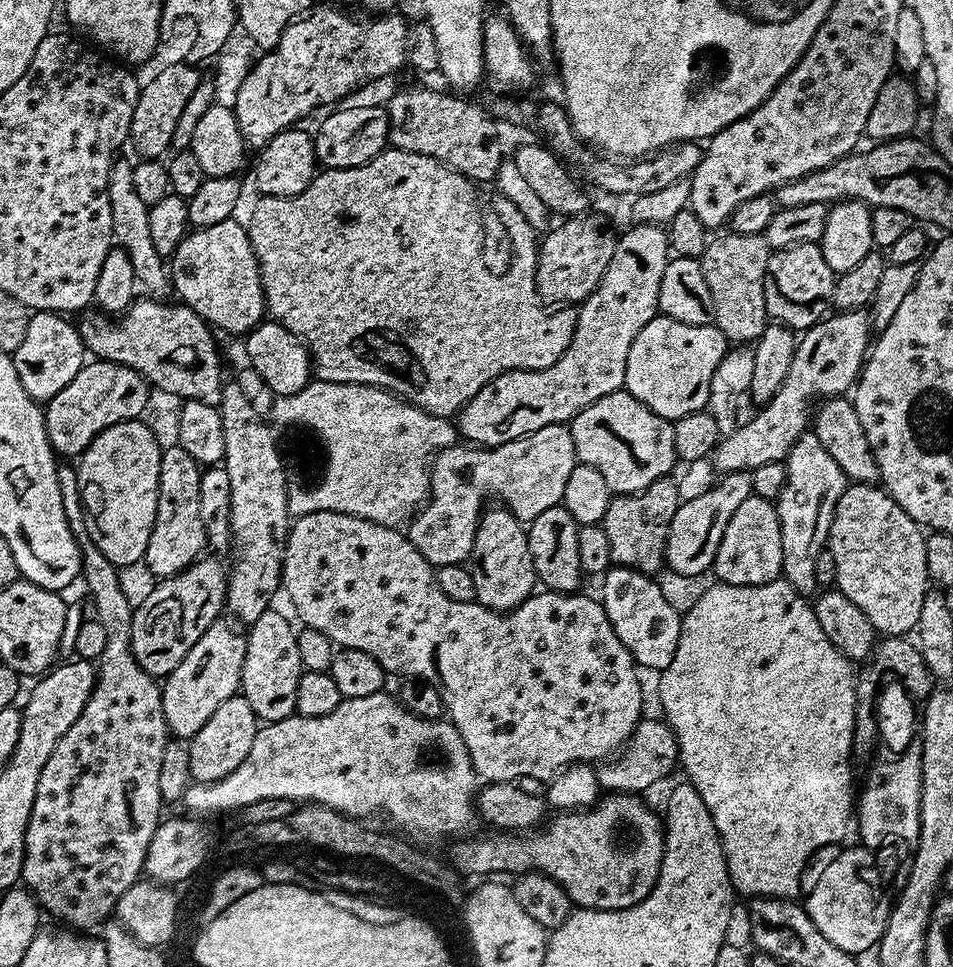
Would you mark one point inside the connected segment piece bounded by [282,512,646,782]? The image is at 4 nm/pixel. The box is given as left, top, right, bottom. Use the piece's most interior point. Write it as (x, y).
(549, 684)

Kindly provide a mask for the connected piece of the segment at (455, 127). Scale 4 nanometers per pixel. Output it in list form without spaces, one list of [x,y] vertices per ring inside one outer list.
[[[404,88],[401,92],[394,93],[392,101],[386,104],[390,122],[389,145],[414,154],[426,154],[430,158],[450,166],[455,172],[461,172],[467,180],[473,182],[495,181],[499,167],[506,159],[504,148],[500,145],[500,132],[496,129],[497,121],[481,105],[480,109],[478,105],[463,100],[465,98],[463,95],[445,91],[439,92],[436,88]]]

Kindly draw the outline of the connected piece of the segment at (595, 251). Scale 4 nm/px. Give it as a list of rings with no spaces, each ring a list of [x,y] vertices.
[[[585,214],[565,219],[551,229],[539,241],[536,253],[536,289],[541,300],[548,306],[576,306],[596,289],[602,274],[606,274],[606,266],[610,266],[610,258],[614,258],[617,233],[608,229],[608,224],[600,216]]]

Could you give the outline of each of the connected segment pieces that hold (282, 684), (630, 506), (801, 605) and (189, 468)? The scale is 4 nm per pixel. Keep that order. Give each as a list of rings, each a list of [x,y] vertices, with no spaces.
[[[270,606],[247,629],[246,662],[242,662],[240,692],[250,702],[257,721],[273,724],[296,712],[298,678],[302,671],[298,658],[297,629],[275,607]]]
[[[671,475],[650,482],[641,492],[622,492],[613,495],[610,506],[606,506],[603,518],[606,539],[610,541],[610,554],[613,565],[632,568],[647,574],[656,574],[665,567],[664,551],[670,534],[670,522],[678,510],[682,493],[672,481]]]
[[[781,578],[781,579],[779,579],[779,580],[771,580],[771,581],[770,581],[770,582],[766,582],[766,583],[765,583],[765,584],[763,584],[763,585],[762,585],[762,586],[734,586],[734,585],[733,585],[733,584],[722,584],[722,583],[719,583],[719,582],[716,582],[716,583],[713,583],[713,585],[714,585],[714,586],[713,586],[713,588],[708,588],[708,589],[706,589],[706,590],[705,590],[705,592],[704,592],[704,593],[702,593],[702,594],[701,594],[701,596],[700,596],[700,597],[698,597],[698,598],[697,598],[697,600],[696,600],[696,601],[694,601],[694,602],[693,602],[693,604],[692,604],[692,605],[690,605],[690,606],[689,606],[689,608],[688,608],[688,613],[687,613],[687,612],[686,612],[686,611],[685,611],[685,612],[684,612],[684,613],[683,613],[683,616],[682,616],[682,622],[681,622],[681,636],[680,636],[680,637],[679,637],[679,638],[678,638],[678,646],[677,646],[677,649],[676,649],[676,651],[674,651],[674,658],[673,658],[673,661],[672,661],[672,662],[670,662],[670,664],[669,664],[669,665],[668,665],[668,666],[666,666],[666,668],[665,668],[665,669],[664,669],[664,670],[663,670],[663,671],[662,671],[662,674],[661,674],[661,688],[660,688],[660,695],[659,695],[659,697],[658,697],[658,704],[661,704],[661,706],[662,706],[662,707],[664,707],[664,712],[662,712],[662,716],[663,716],[663,719],[665,719],[665,720],[667,720],[667,722],[668,722],[668,724],[669,724],[669,726],[670,726],[670,727],[671,727],[671,728],[672,728],[672,732],[673,732],[673,733],[674,733],[674,734],[675,734],[675,735],[676,735],[676,741],[677,741],[677,742],[678,742],[678,746],[679,746],[679,747],[680,747],[680,759],[679,759],[679,763],[680,763],[680,764],[681,764],[681,765],[682,765],[682,772],[683,772],[683,768],[684,768],[684,772],[685,772],[685,774],[686,774],[686,775],[688,775],[688,776],[685,776],[685,777],[687,777],[687,779],[688,779],[688,780],[689,780],[689,781],[690,781],[690,782],[691,782],[691,783],[692,783],[692,784],[693,784],[693,785],[694,785],[694,787],[696,787],[696,789],[697,789],[697,790],[698,790],[698,794],[702,794],[702,802],[706,802],[706,810],[710,810],[710,814],[711,814],[711,815],[712,815],[712,817],[713,817],[713,818],[714,818],[714,826],[715,826],[715,827],[716,827],[716,829],[717,829],[717,830],[718,830],[718,834],[719,834],[719,835],[720,835],[720,841],[721,841],[721,842],[722,842],[722,843],[723,843],[723,844],[724,844],[724,857],[725,857],[725,858],[726,858],[726,862],[727,862],[727,863],[728,863],[728,872],[729,872],[729,874],[731,874],[731,876],[732,876],[732,887],[733,887],[733,889],[735,889],[735,891],[736,891],[736,892],[737,892],[737,893],[739,893],[739,895],[740,895],[740,892],[741,892],[741,894],[742,894],[742,895],[744,895],[744,898],[755,898],[755,897],[757,897],[757,896],[775,896],[775,897],[776,897],[776,899],[777,899],[777,900],[786,900],[786,899],[789,899],[789,898],[796,898],[796,897],[799,897],[799,895],[798,895],[798,894],[799,894],[799,892],[800,892],[800,875],[802,875],[802,874],[803,874],[803,872],[804,872],[804,867],[806,867],[806,866],[807,866],[807,864],[808,864],[808,859],[810,859],[810,858],[811,858],[811,856],[812,856],[812,855],[814,855],[814,854],[815,854],[815,852],[816,852],[816,851],[818,851],[818,850],[819,850],[819,848],[828,848],[828,847],[830,847],[830,846],[831,846],[831,844],[836,844],[836,843],[838,843],[838,842],[839,842],[839,840],[840,840],[840,839],[842,839],[842,838],[843,838],[843,836],[844,836],[844,835],[846,835],[846,834],[847,834],[847,832],[848,832],[848,828],[849,828],[849,832],[850,832],[850,825],[851,825],[851,824],[852,824],[852,823],[853,823],[853,820],[854,820],[854,788],[853,788],[853,792],[852,792],[852,764],[851,764],[851,762],[850,762],[850,761],[848,761],[848,759],[850,759],[850,758],[851,758],[851,756],[852,756],[852,754],[853,754],[853,755],[854,755],[854,747],[853,747],[853,740],[854,740],[854,730],[855,730],[855,702],[856,702],[856,698],[855,698],[855,688],[856,688],[856,679],[857,679],[857,677],[856,677],[856,676],[855,676],[855,675],[854,675],[854,664],[853,664],[853,661],[851,661],[851,660],[849,660],[849,659],[848,659],[848,657],[847,657],[847,656],[844,656],[844,655],[842,655],[842,653],[841,653],[841,652],[840,652],[840,651],[839,651],[839,650],[838,650],[838,649],[836,649],[836,648],[835,648],[835,646],[833,646],[833,644],[832,644],[832,643],[831,643],[831,642],[830,642],[830,638],[826,638],[826,633],[824,633],[824,632],[823,632],[823,630],[822,630],[822,626],[818,626],[818,618],[817,618],[817,617],[816,617],[816,610],[815,610],[815,607],[813,607],[813,605],[812,605],[812,604],[811,604],[811,603],[809,603],[809,601],[808,601],[808,600],[807,600],[807,599],[805,599],[805,597],[803,597],[803,596],[801,596],[801,594],[800,594],[800,591],[799,591],[799,590],[797,590],[797,589],[796,589],[796,587],[794,587],[794,585],[793,585],[793,584],[789,584],[789,583],[788,583],[788,581],[787,581],[787,580],[785,580],[785,579],[783,579],[783,578]]]
[[[175,446],[160,454],[160,481],[158,482],[158,510],[154,530],[146,546],[143,563],[148,564],[156,578],[173,576],[200,559],[206,548],[202,514],[198,511],[198,482],[201,465],[186,450]]]

